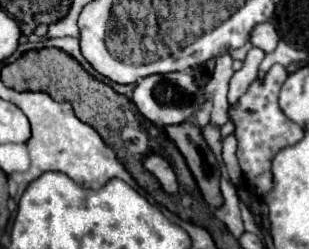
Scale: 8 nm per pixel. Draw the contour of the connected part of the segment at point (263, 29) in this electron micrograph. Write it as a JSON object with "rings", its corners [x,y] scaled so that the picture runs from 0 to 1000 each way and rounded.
{"rings":[[[841,92],[816,116],[809,133],[809,173],[835,197],[848,197],[854,213],[874,213],[893,197],[900,181],[900,133],[880,108],[880,92]]]}

